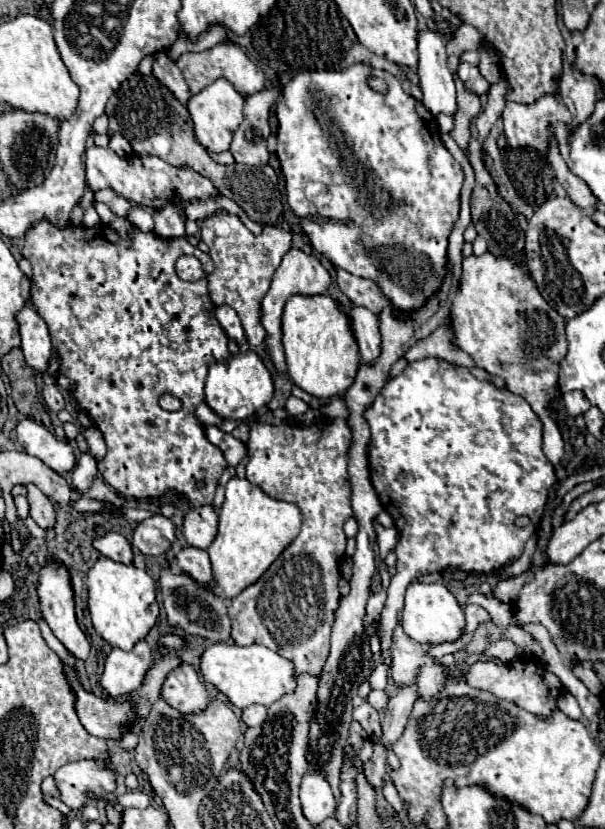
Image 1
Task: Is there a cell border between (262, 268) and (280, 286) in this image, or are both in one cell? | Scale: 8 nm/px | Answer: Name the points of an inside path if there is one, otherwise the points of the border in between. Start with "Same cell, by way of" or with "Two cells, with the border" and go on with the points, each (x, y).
Two cells, with the border (264, 344), (266, 331), (263, 329), (260, 320), (261, 301), (269, 290), (273, 275), (277, 267), (281, 265), (283, 257), (293, 248)

